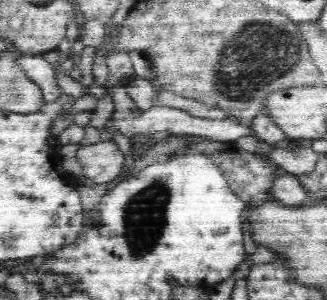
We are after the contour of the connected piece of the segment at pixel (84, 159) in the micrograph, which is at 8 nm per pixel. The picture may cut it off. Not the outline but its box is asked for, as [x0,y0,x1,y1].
[74,140,125,184]

